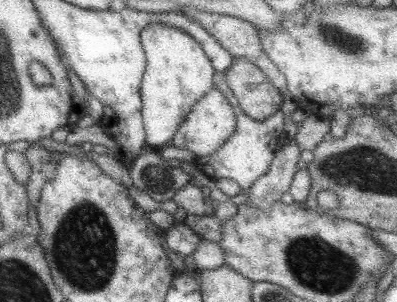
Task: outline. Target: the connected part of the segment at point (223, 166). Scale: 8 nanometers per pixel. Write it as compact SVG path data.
M215 72L212 76L212 83L214 87L224 95L224 98L228 100L230 106L232 106L236 127L234 128L234 132L226 138L226 142L220 146L220 149L216 150L214 154L202 157L195 156L194 164L197 169L202 170L205 175L213 180L231 179L232 181L236 181L242 192L244 192L258 177L262 177L262 175L268 171L275 151L279 149L288 138L283 127L284 114L278 110L274 115L270 115L270 117L262 121L256 121L248 117L242 109L240 109L238 100L236 100L236 97L234 97L234 94L230 88L228 88L228 84L226 84L224 73Z

